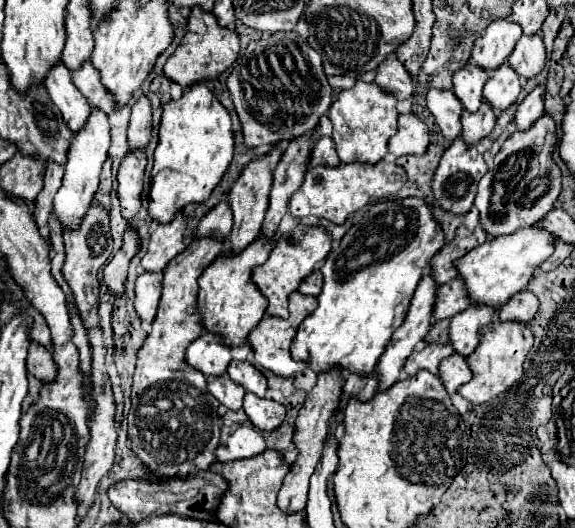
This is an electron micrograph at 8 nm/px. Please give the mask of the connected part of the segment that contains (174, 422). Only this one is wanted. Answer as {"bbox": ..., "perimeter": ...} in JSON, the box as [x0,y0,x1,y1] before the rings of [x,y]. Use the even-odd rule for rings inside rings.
{"bbox":[127,201,233,479],"perimeter":[[[225,201],[201,219],[193,237],[199,241],[193,241],[165,267],[163,295],[157,317],[151,333],[137,353],[131,389],[133,405],[127,417],[129,447],[159,479],[187,479],[191,471],[209,469],[217,461],[213,453],[221,443],[221,417],[217,413],[219,401],[207,391],[205,375],[185,361],[185,351],[191,341],[203,333],[201,315],[197,311],[189,311],[197,309],[197,279],[201,277],[205,265],[209,265],[223,251],[221,243],[227,245],[231,229],[233,215],[229,211],[229,203]],[[201,237],[217,237],[221,243]]]}

